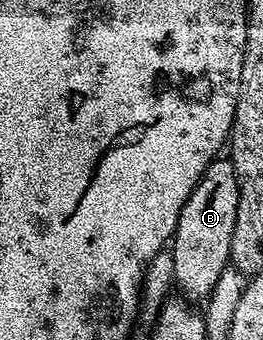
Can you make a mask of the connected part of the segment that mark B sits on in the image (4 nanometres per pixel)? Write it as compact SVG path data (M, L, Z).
M216 157L205 169L201 181L189 193L189 201L179 214L173 246L170 248L177 287L188 295L186 298L206 300L217 277L231 261L231 242L237 225L239 186L230 158Z

